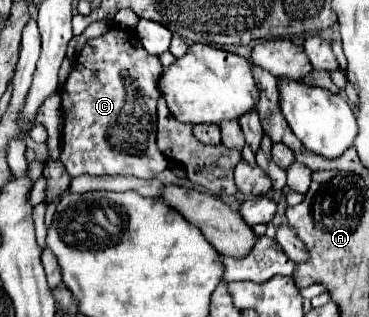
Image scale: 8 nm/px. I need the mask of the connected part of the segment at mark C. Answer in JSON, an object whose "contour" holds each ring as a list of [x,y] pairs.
{"contour":[[[109,28],[103,36],[99,38],[93,38],[85,44],[85,48],[75,56],[75,64],[73,64],[73,70],[65,82],[65,86],[61,88],[61,100],[63,100],[63,150],[61,150],[61,156],[59,160],[65,164],[67,172],[75,178],[75,176],[83,176],[83,174],[89,174],[89,176],[117,176],[117,174],[123,174],[123,176],[137,176],[137,178],[155,178],[159,172],[163,172],[169,162],[165,156],[159,154],[159,148],[155,144],[155,120],[157,120],[157,112],[155,112],[155,106],[157,106],[157,100],[159,100],[159,88],[157,88],[157,80],[159,80],[159,74],[163,72],[163,66],[159,62],[157,56],[149,54],[141,44],[139,44],[139,38],[133,38],[133,32],[129,30],[123,30],[123,28]]]}

